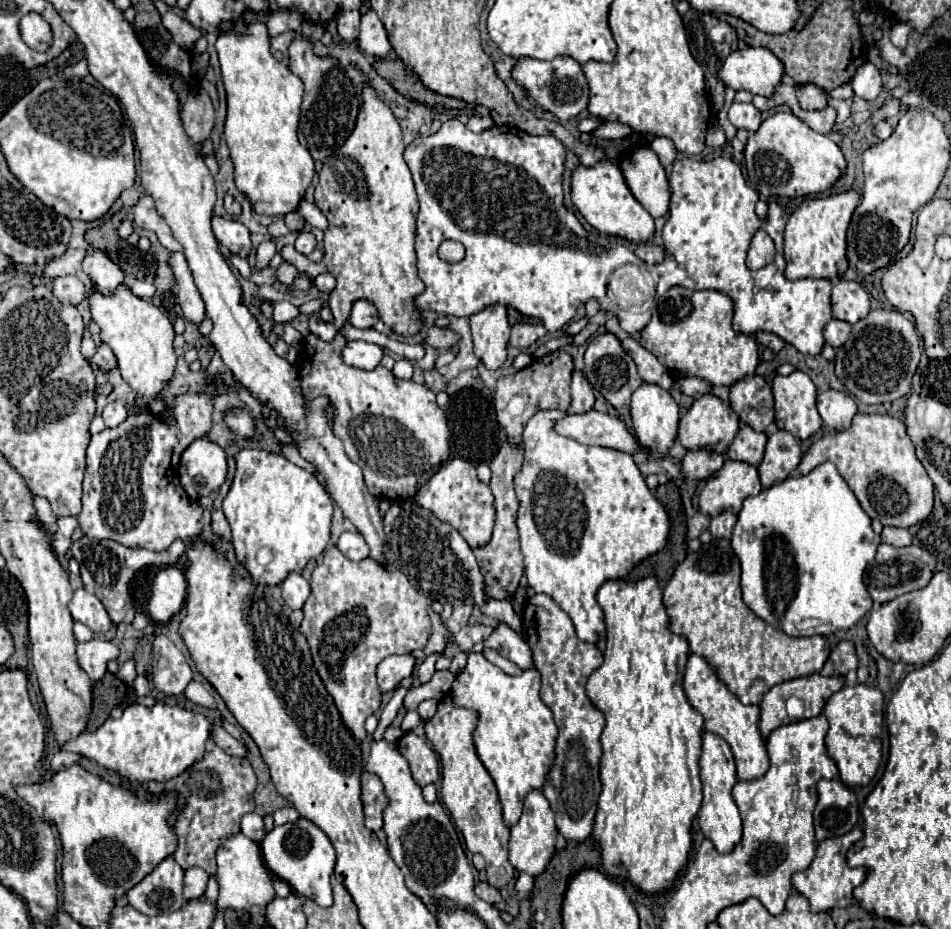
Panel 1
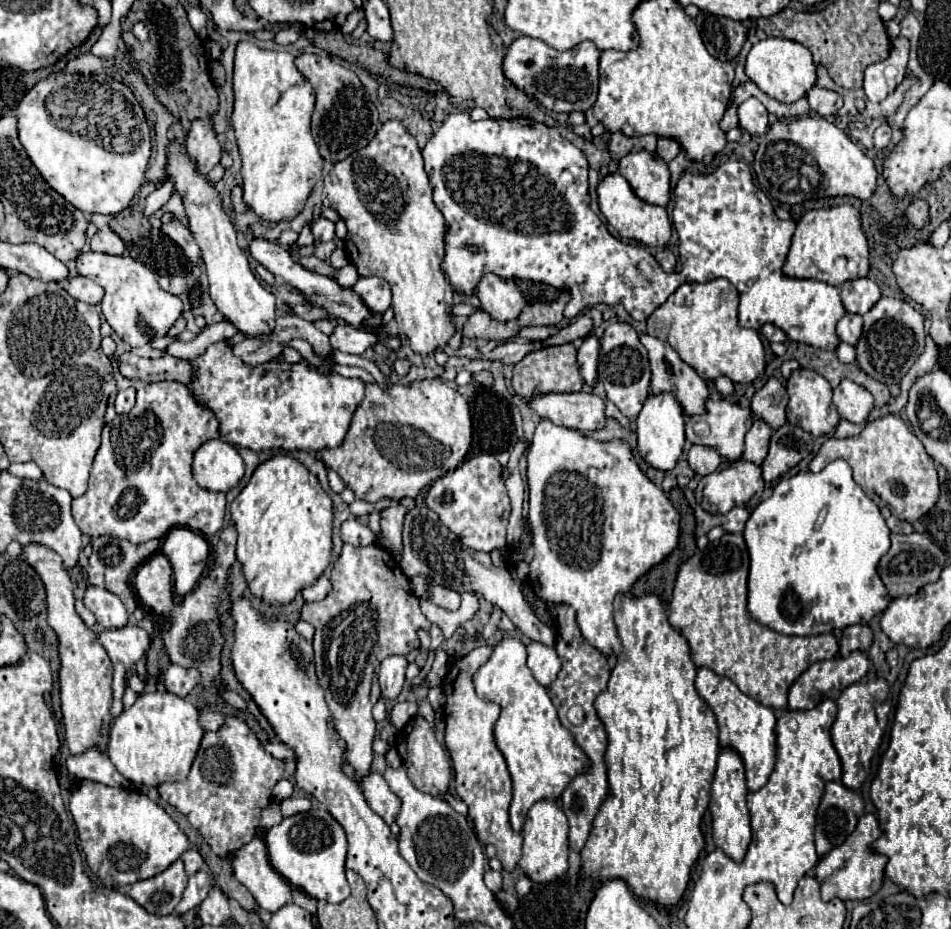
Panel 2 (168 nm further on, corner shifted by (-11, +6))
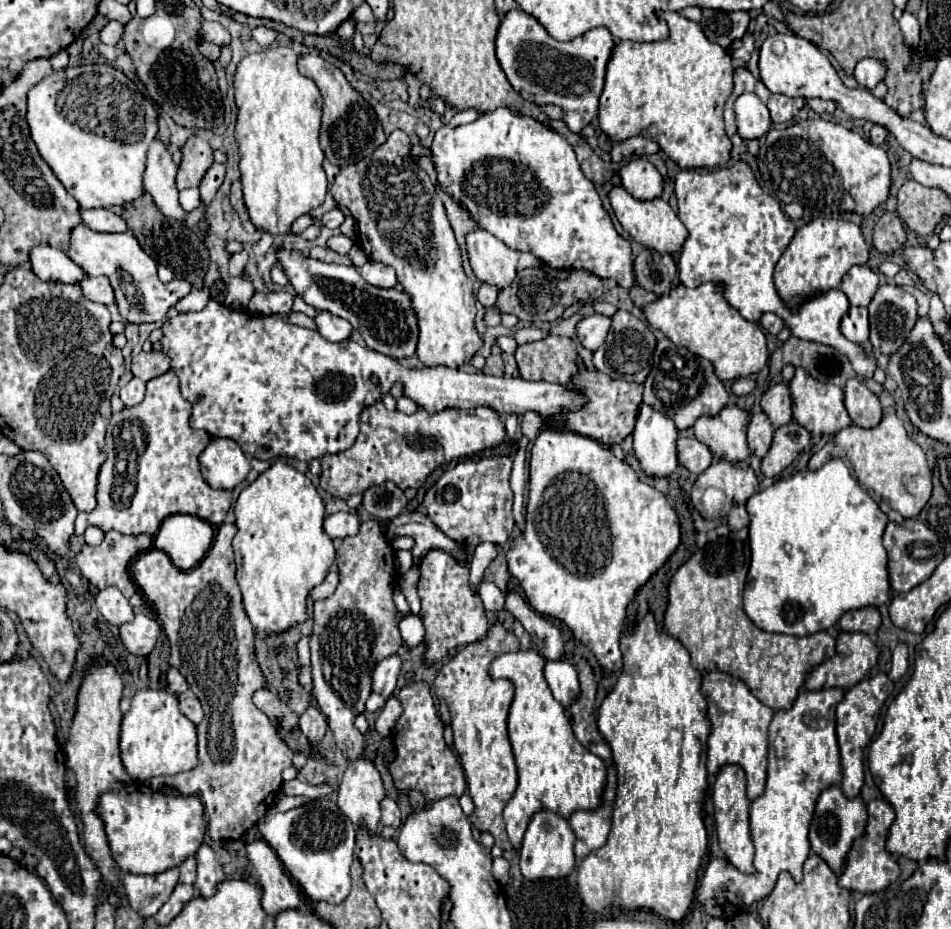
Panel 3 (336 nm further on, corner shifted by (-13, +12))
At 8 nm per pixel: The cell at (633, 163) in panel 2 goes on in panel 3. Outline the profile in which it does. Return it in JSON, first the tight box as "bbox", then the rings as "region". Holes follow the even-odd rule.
{"bbox":[619,157,663,199],"region":[[[633,157],[619,169],[623,187],[635,199],[657,199],[663,193],[663,177],[645,157]]]}

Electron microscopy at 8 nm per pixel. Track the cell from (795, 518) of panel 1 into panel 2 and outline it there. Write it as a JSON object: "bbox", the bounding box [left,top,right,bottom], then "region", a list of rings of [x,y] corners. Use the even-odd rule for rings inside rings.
{"bbox":[743,459,889,635],"region":[[[837,459],[833,463],[829,463],[823,471],[819,473],[797,473],[789,479],[781,479],[777,483],[777,487],[773,489],[771,497],[767,497],[765,501],[761,501],[751,517],[747,519],[747,527],[743,531],[747,549],[749,549],[749,557],[751,557],[751,567],[749,567],[749,603],[747,603],[747,611],[751,615],[751,619],[755,619],[759,625],[769,627],[777,633],[783,635],[819,635],[819,633],[831,633],[833,629],[843,629],[847,625],[857,625],[857,623],[869,623],[869,619],[873,619],[875,615],[879,615],[881,611],[885,611],[885,607],[889,605],[889,597],[887,597],[887,589],[877,573],[877,565],[879,559],[887,553],[889,549],[889,529],[885,525],[883,515],[879,513],[879,507],[863,493],[863,489],[859,489],[859,485],[853,481],[851,477],[851,467],[847,465],[847,461]]]}

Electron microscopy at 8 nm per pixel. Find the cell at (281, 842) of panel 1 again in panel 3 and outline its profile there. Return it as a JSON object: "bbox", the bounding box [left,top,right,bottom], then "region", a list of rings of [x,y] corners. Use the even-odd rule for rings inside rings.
{"bbox":[257,799,355,903],"region":[[[315,799],[285,813],[269,809],[265,819],[257,823],[257,829],[309,899],[341,903],[349,895],[349,867],[353,861],[355,827],[337,803],[329,799]]]}

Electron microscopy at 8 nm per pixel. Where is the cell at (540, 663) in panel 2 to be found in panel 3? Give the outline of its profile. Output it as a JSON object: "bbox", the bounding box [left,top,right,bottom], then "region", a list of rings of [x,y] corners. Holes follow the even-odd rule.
{"bbox":[543,659,579,707],"region":[[[563,659],[545,661],[543,673],[545,673],[545,681],[547,681],[549,689],[553,691],[553,697],[563,707],[569,707],[569,703],[573,699],[577,699],[577,695],[579,695],[579,679],[577,679],[575,667]]]}

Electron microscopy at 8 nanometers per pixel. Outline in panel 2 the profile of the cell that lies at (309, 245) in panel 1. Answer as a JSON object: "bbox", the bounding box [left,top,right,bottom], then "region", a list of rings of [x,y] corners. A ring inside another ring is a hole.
{"bbox":[311,219,335,243],"region":[[[317,219],[311,225],[311,229],[313,229],[313,237],[317,241],[323,241],[325,243],[325,241],[331,241],[335,237],[335,223],[329,221],[329,219]]]}

